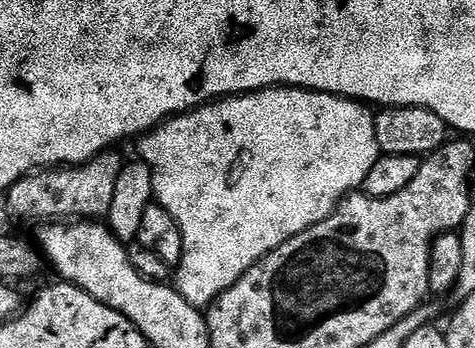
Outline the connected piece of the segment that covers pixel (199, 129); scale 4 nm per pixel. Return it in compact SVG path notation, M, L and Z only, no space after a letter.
M266 88L260 92L246 92L243 96L225 96L222 100L213 100L209 104L203 104L192 112L182 112L179 116L173 116L170 120L151 129L138 141L139 156L142 163L149 166L151 181L155 191L153 200L169 214L173 214L173 222L181 230L183 239L183 253L181 262L174 269L173 287L176 292L185 298L194 308L203 310L210 306L229 286L233 286L258 260L265 258L277 246L289 242L297 234L309 230L317 222L329 218L329 214L335 212L335 208L343 200L344 196L350 196L356 190L362 189L365 178L369 178L369 170L381 155L377 146L377 130L375 129L375 112L368 105L350 100L344 96L334 96L324 92L311 92L308 88Z

